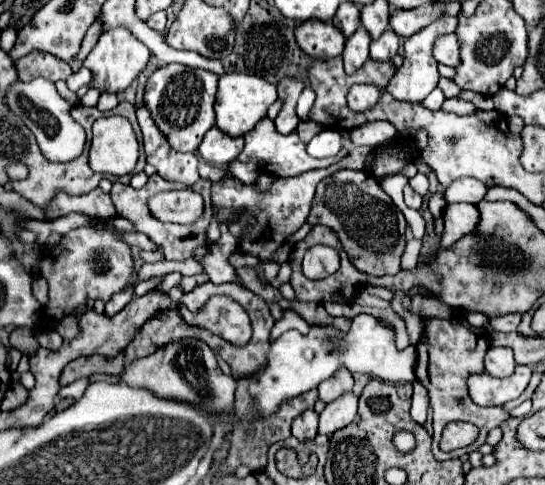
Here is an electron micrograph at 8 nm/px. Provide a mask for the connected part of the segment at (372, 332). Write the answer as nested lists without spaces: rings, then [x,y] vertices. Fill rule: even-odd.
[[[357,315],[351,321],[349,331],[339,331],[333,325],[309,325],[309,333],[301,334],[296,329],[290,329],[284,332],[270,347],[267,363],[259,369],[259,371],[251,374],[251,378],[255,381],[249,384],[249,393],[251,397],[255,397],[255,409],[261,409],[261,419],[267,419],[271,413],[275,413],[281,403],[299,397],[301,393],[307,393],[309,389],[315,389],[321,381],[329,379],[337,369],[349,369],[349,373],[365,373],[373,379],[381,379],[385,383],[413,383],[415,377],[415,347],[407,347],[403,351],[399,351],[395,347],[395,331],[389,325],[383,325],[379,319],[375,319],[373,315]]]

